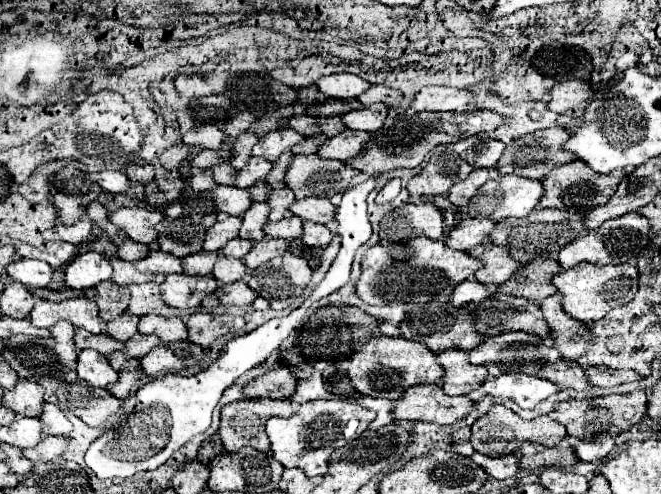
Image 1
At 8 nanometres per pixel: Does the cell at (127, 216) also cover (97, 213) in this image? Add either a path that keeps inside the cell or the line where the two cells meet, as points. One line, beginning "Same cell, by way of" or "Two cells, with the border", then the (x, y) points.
Two cells, with the border (110, 213), (110, 221), (112, 221), (112, 223), (115, 223), (121, 230), (124, 230), (125, 234), (127, 235), (127, 238)

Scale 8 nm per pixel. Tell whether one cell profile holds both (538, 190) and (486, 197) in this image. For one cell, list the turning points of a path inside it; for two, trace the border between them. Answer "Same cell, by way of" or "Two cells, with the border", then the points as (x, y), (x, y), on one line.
Same cell, by way of (501, 204)

